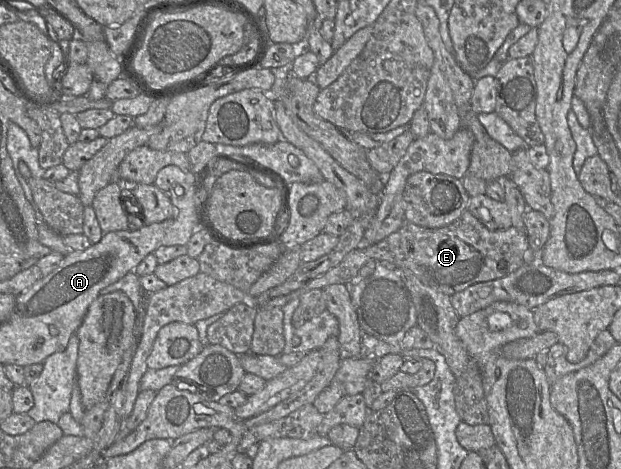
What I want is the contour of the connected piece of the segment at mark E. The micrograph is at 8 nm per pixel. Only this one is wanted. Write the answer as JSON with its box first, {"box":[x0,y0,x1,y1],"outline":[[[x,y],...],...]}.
{"box":[257,209,528,309],"outline":[[[466,209],[457,220],[441,228],[405,223],[382,241],[370,246],[361,245],[350,251],[340,264],[302,288],[286,296],[273,298],[257,309],[282,308],[291,299],[307,291],[322,290],[332,284],[351,285],[358,279],[361,267],[369,260],[379,261],[395,270],[408,270],[424,285],[452,296],[474,284],[496,280],[516,271],[524,265],[523,256],[528,249],[525,229],[511,226],[506,230],[490,231]]]}

